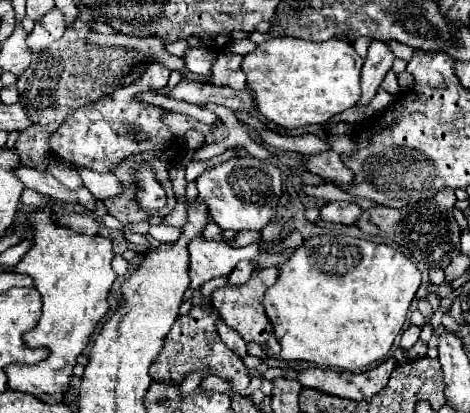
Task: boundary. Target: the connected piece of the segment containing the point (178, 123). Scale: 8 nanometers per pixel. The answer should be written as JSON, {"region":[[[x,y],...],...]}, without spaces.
{"region":[[[169,112],[169,116],[165,116],[165,122],[175,132],[175,136],[183,136],[187,130],[199,130],[205,136],[213,132],[213,126],[203,124],[203,122],[195,120],[195,118],[185,116],[185,114],[179,114],[179,112]]]}

